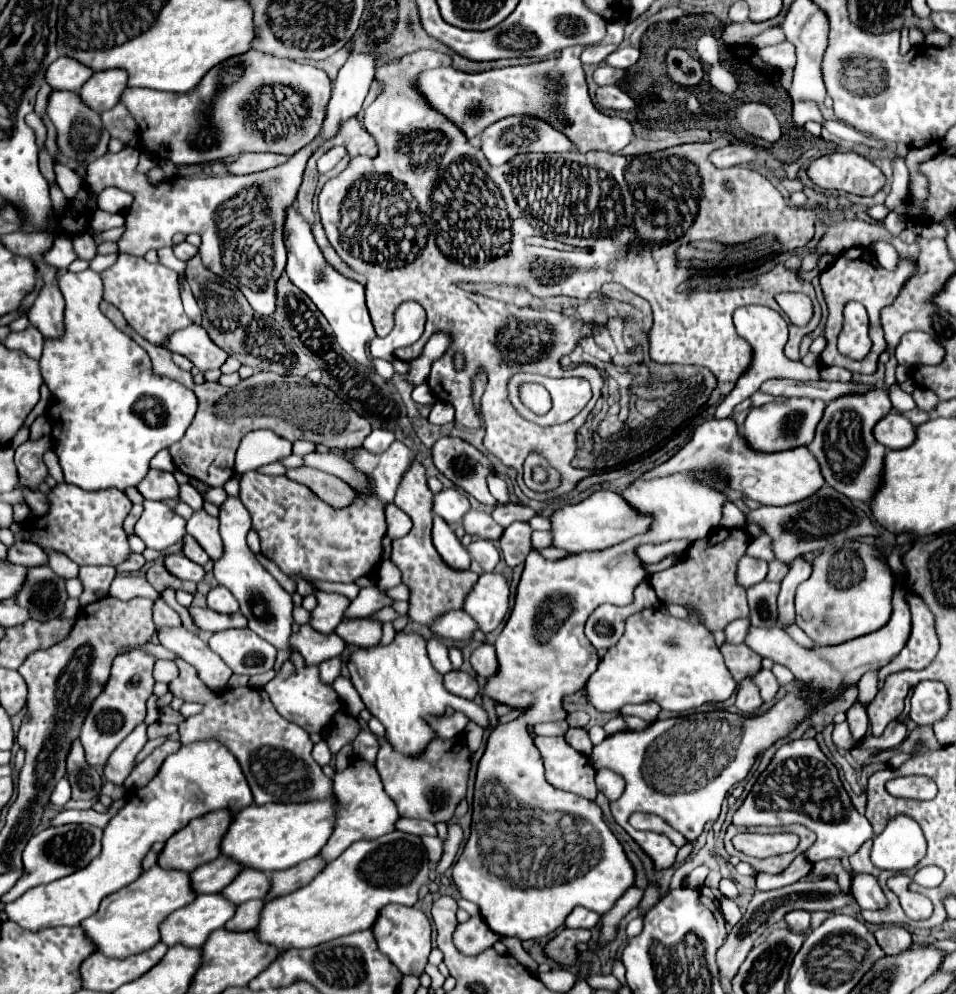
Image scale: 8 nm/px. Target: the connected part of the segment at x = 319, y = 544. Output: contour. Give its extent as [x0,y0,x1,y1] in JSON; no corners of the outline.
[240,472,386,582]

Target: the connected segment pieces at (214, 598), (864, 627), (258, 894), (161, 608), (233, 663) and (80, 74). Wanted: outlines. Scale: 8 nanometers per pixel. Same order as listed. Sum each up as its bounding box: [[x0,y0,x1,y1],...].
[[208,586,238,614],[796,540,892,644],[222,870,270,906],[152,596,180,628],[208,628,276,674],[46,56,94,90]]

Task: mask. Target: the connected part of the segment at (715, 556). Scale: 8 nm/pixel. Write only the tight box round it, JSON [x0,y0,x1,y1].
[648,528,750,632]

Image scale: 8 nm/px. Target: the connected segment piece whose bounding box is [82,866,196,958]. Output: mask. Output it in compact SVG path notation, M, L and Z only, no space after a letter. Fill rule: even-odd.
M154 866L138 880L128 884L126 888L106 896L98 908L98 912L82 922L88 938L96 944L98 952L108 958L126 958L138 952L144 952L160 942L160 922L166 916L194 900L194 892L190 892L190 874L182 870L164 870Z

